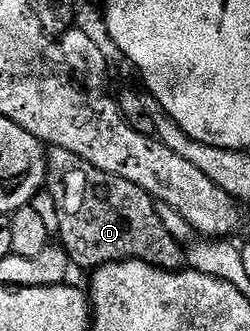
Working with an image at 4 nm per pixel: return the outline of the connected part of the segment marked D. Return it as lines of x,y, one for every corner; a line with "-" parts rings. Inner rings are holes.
49,147
48,178
46,190
57,200
57,214
61,230
59,243
68,254
73,265
87,270
95,270
101,264
117,264
119,260
141,260
152,264
155,268
180,270
186,264
186,248
181,241
172,237
170,230
162,226
162,218
157,201
142,186
134,186
134,182
126,182
126,178
118,178
114,174
106,174
106,170
98,170
98,166
90,166
70,150

